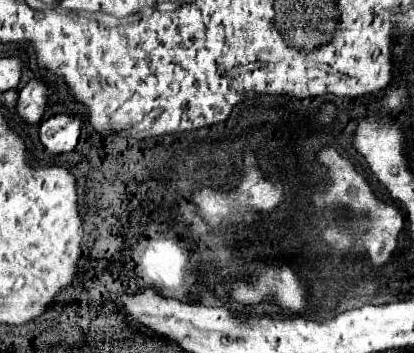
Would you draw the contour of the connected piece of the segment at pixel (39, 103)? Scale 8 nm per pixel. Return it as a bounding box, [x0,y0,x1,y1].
[18,78,48,124]

